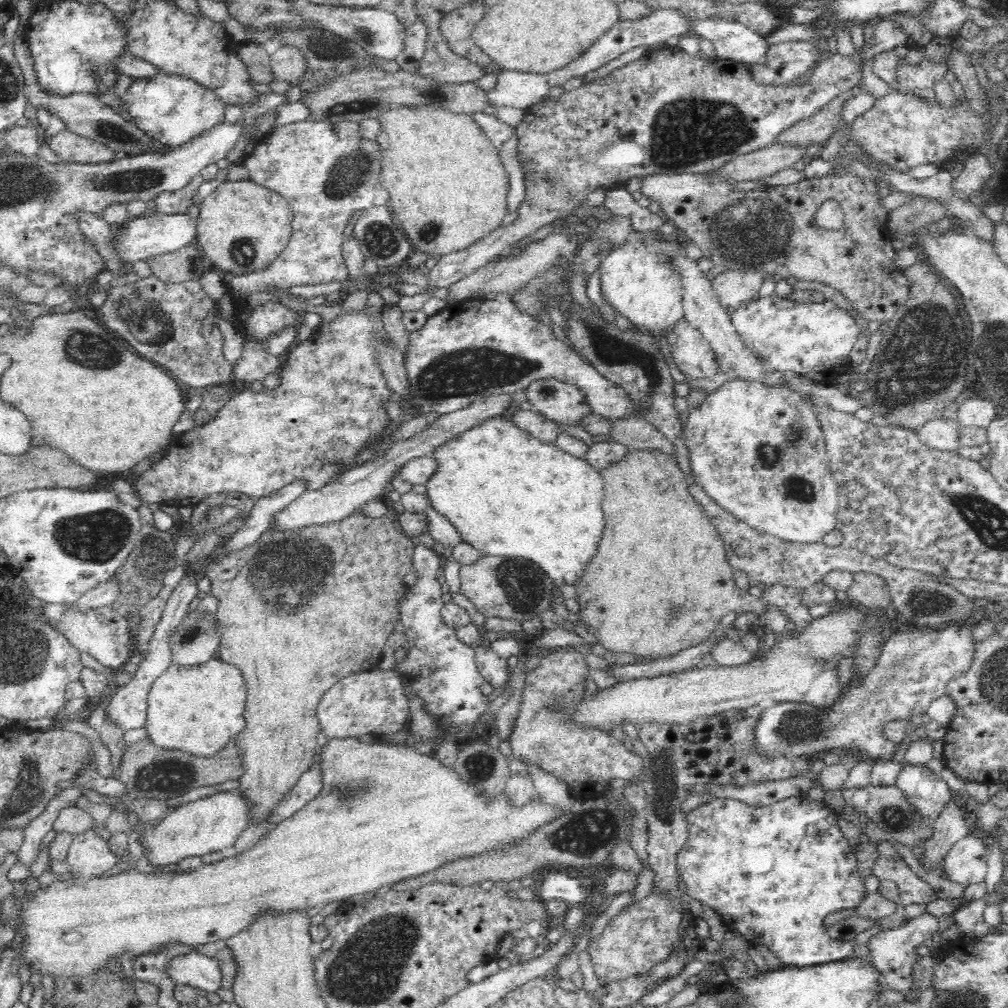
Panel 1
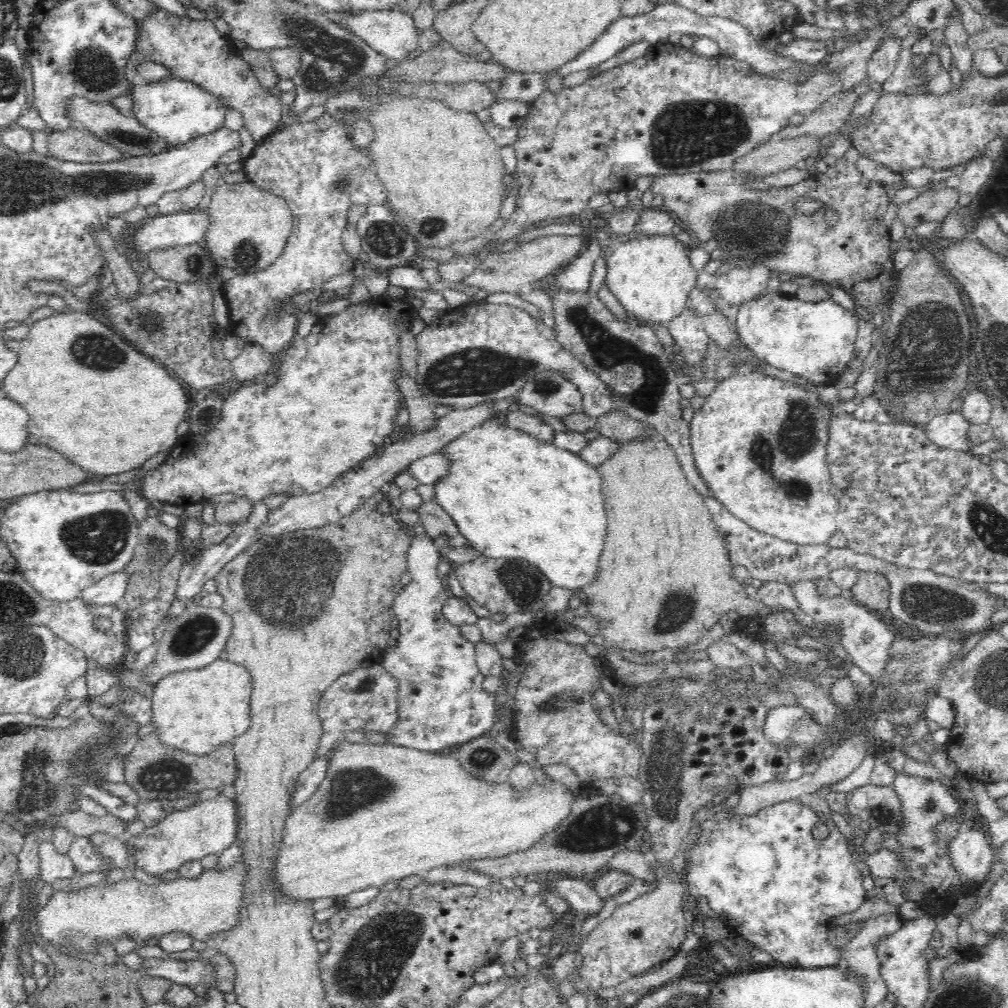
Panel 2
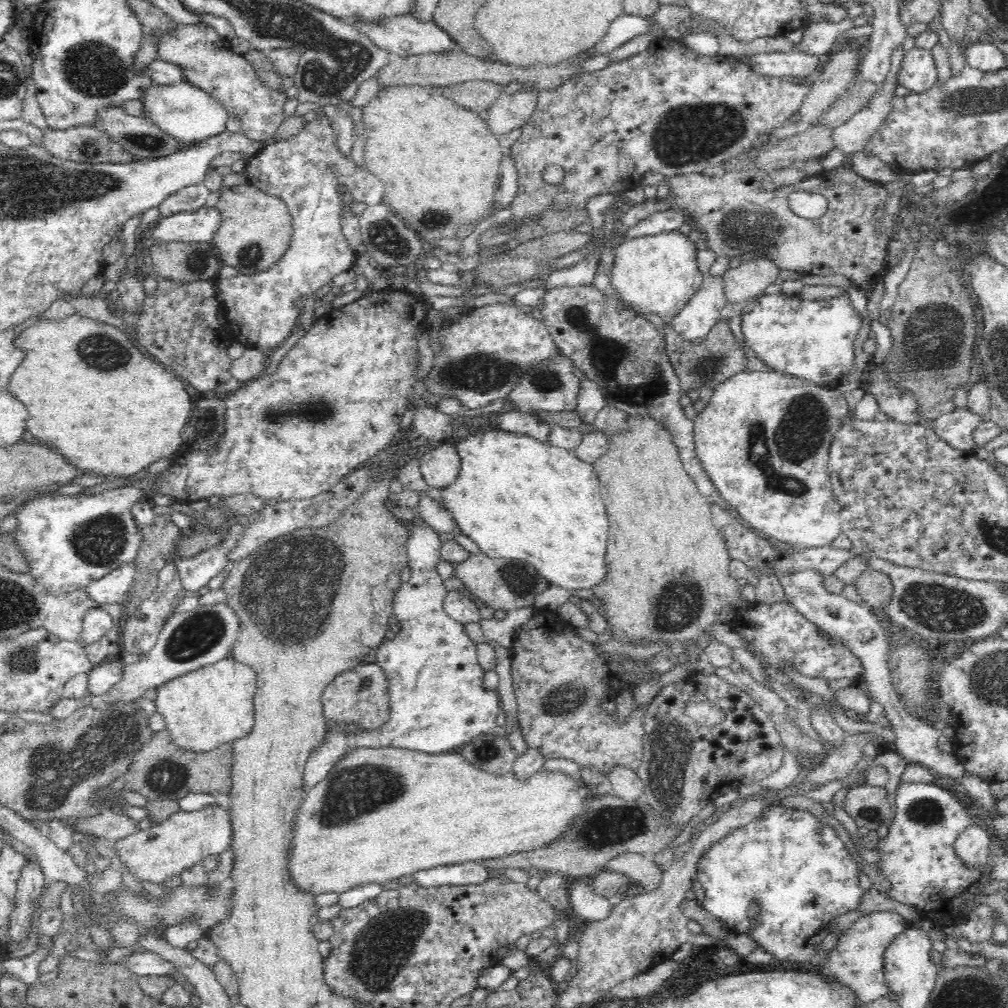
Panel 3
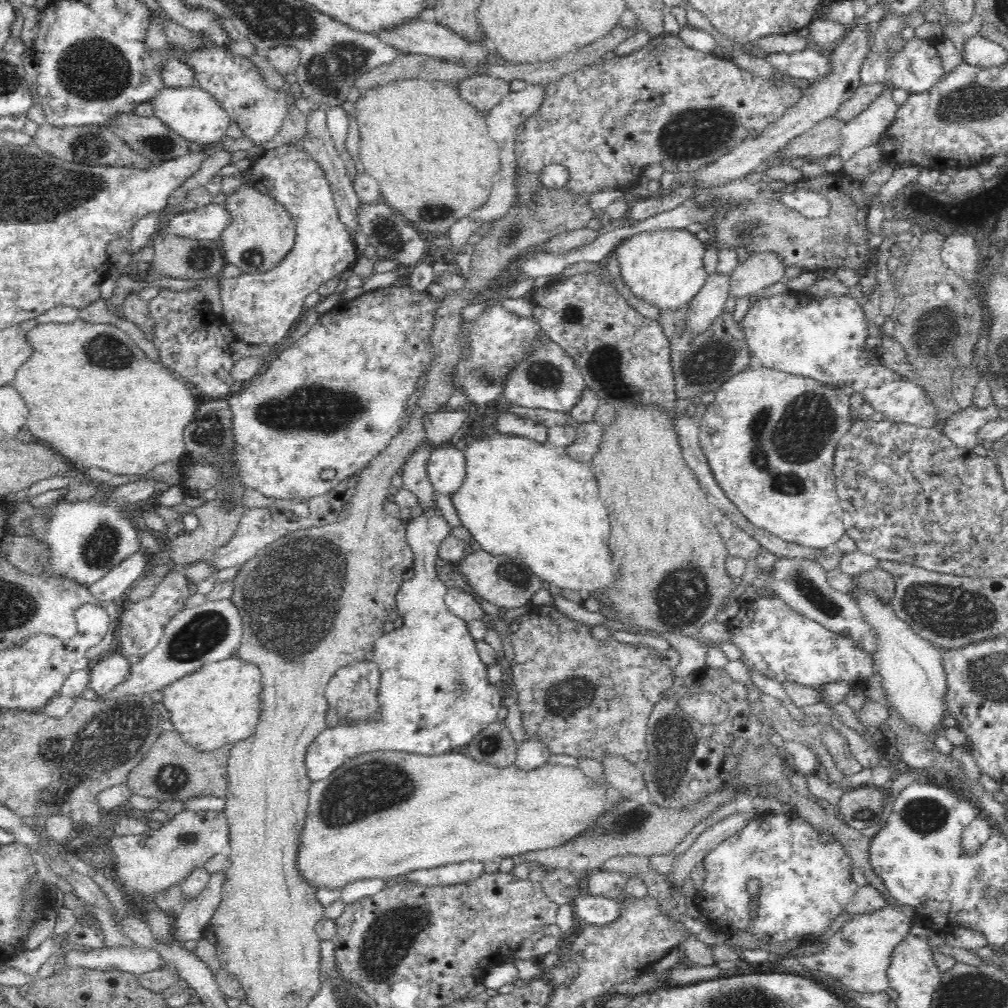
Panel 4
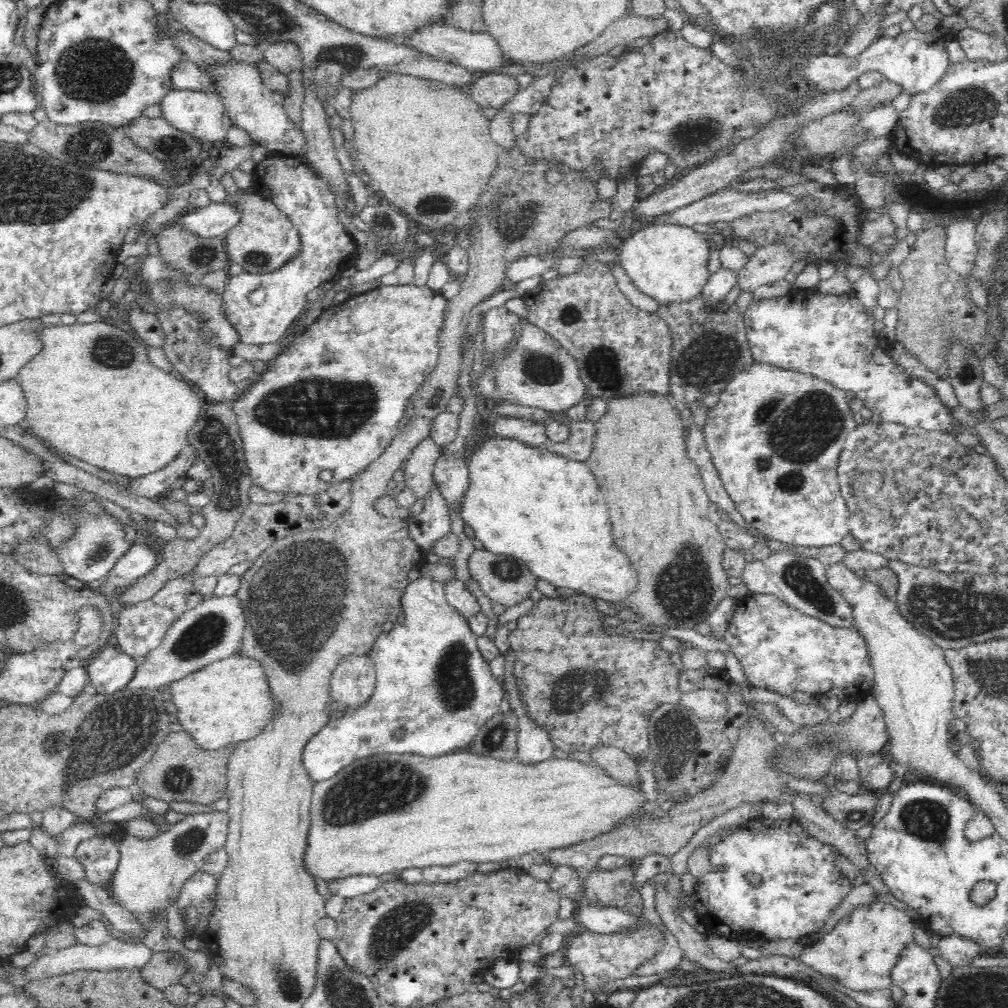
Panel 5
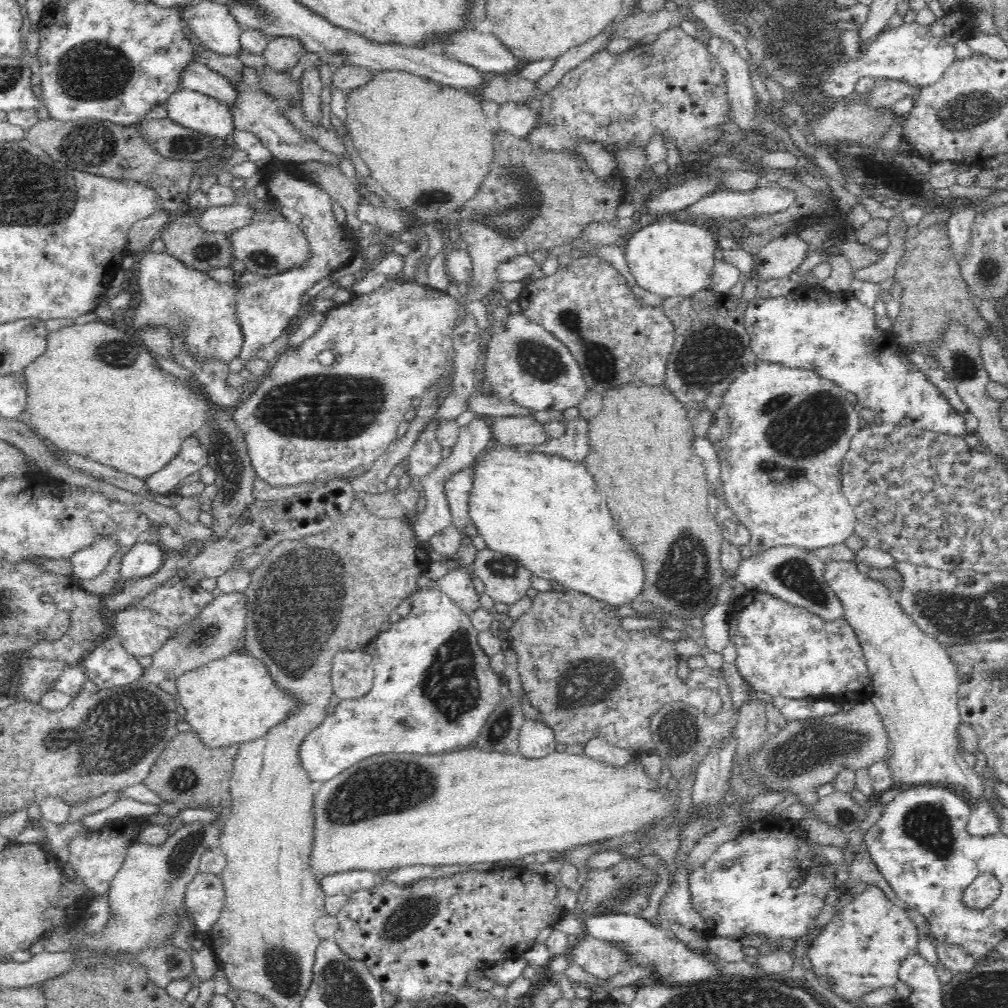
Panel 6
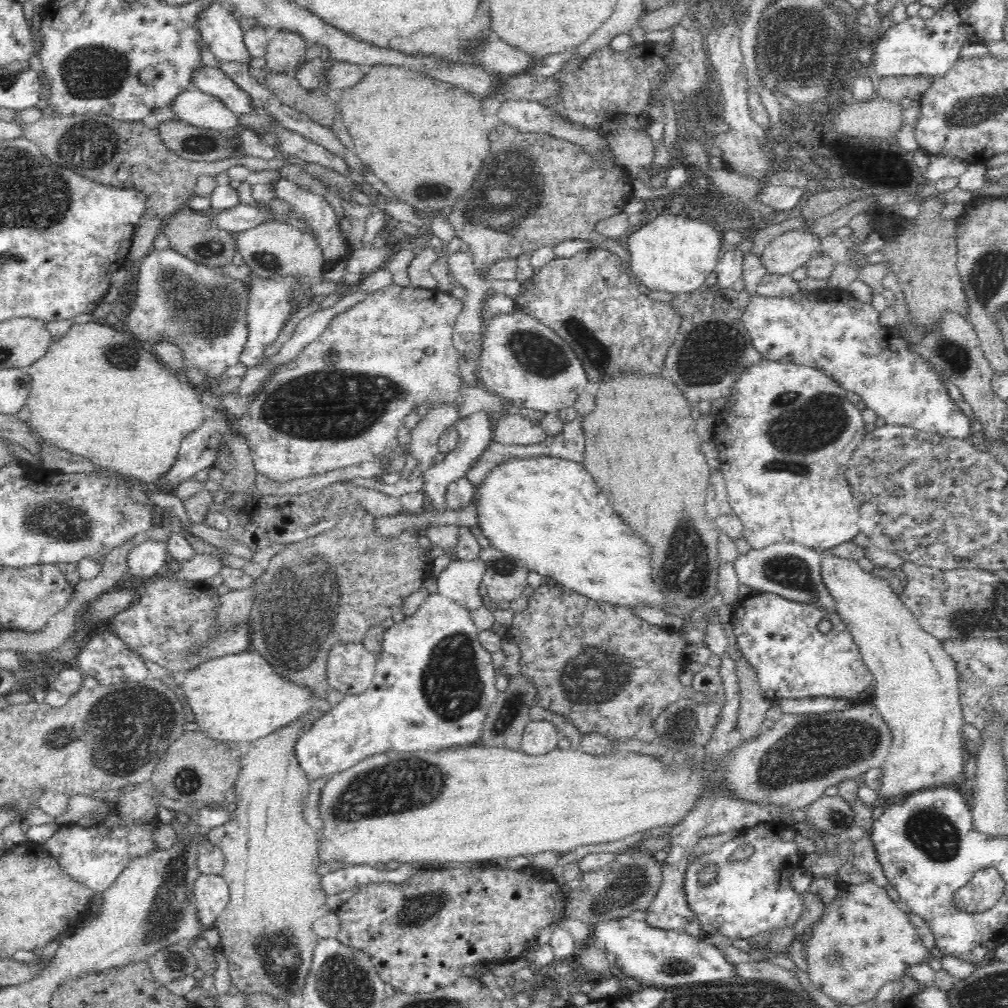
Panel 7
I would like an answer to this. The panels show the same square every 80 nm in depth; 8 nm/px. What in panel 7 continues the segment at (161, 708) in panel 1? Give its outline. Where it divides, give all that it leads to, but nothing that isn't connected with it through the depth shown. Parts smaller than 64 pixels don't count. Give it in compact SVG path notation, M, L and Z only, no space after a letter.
M252 650L203 663L198 669L180 677L180 687L186 694L187 702L190 702L192 719L199 724L200 730L225 744L230 741L250 743L260 740L311 715L320 719L333 705L328 698L321 698L313 692L312 688L283 678L262 654Z

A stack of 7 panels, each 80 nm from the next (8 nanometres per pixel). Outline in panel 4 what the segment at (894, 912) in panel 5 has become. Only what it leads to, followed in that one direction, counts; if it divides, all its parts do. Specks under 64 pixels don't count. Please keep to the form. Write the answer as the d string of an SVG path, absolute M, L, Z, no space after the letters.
M891 905L867 913L853 914L829 937L826 946L816 954L800 955L799 962L812 970L834 977L858 993L877 993L889 989L888 968L897 946L911 934L916 918L907 909Z

